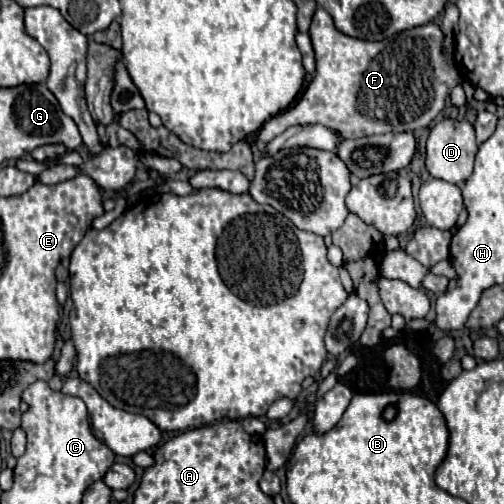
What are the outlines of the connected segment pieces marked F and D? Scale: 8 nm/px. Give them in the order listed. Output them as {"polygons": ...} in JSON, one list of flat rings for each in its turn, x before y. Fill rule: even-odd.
{"polygons":[[[318,8,312,18,310,38,316,52,316,76,312,78,312,82,308,84,306,92,302,94,300,102,296,102,296,106,270,118,260,128,258,132,260,142,270,142,286,128,298,124,324,124,340,132,342,138,362,138,384,132,414,132,418,128,428,126,442,112,446,96,456,84,462,82,458,70,448,62,448,58,442,52,444,34,434,22,398,32,380,42,370,42,342,34,340,30,336,30,330,14,324,8]],[[446,118,430,130,428,144,426,144,426,168,434,178,440,178,440,180,446,180,452,184,460,184,470,178,476,152,478,152,478,144,476,144,474,128,468,122,458,122,458,120]]]}

